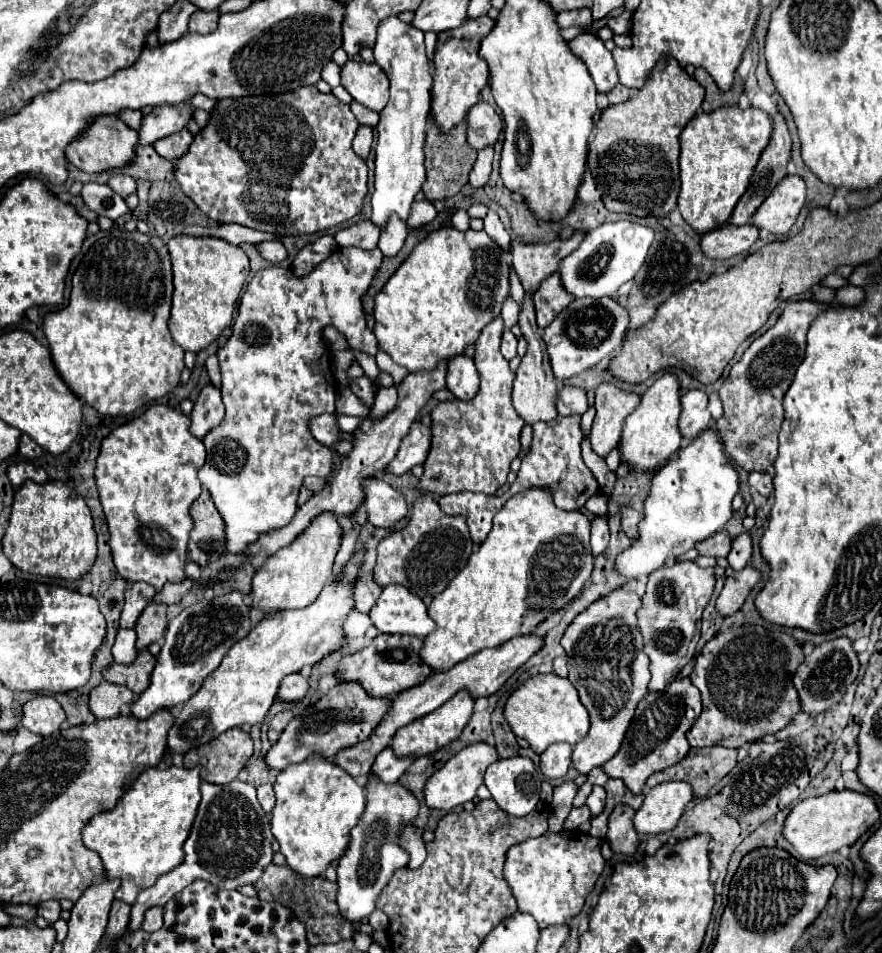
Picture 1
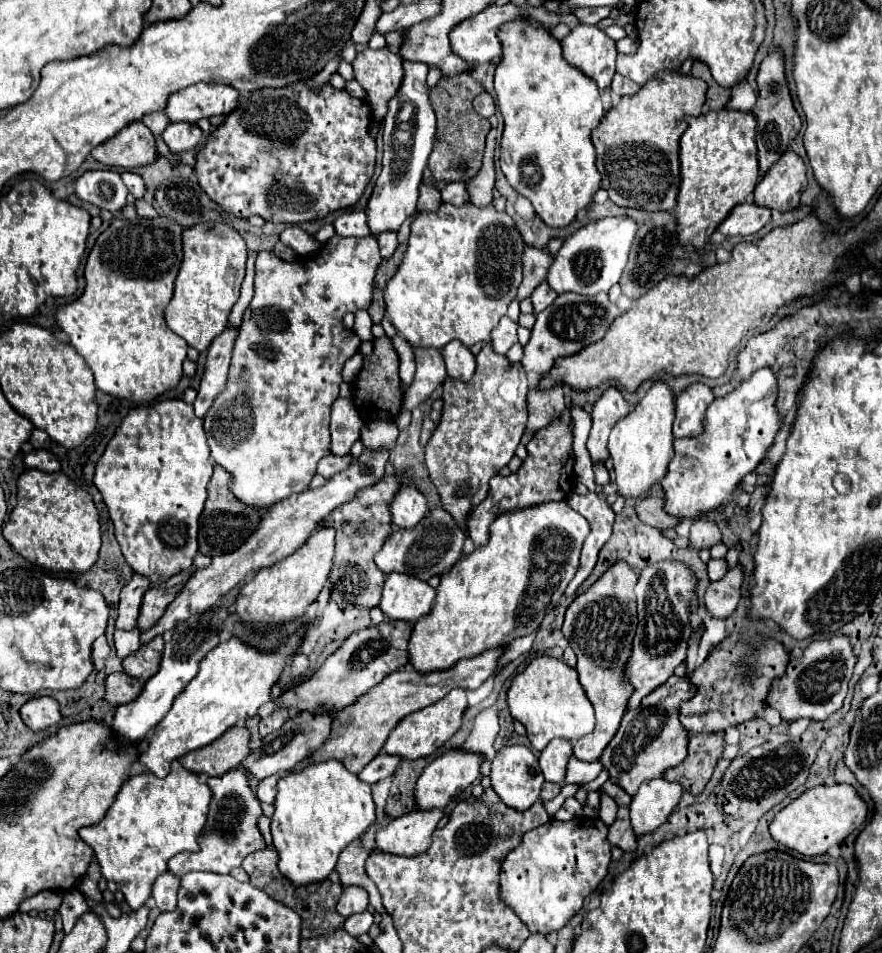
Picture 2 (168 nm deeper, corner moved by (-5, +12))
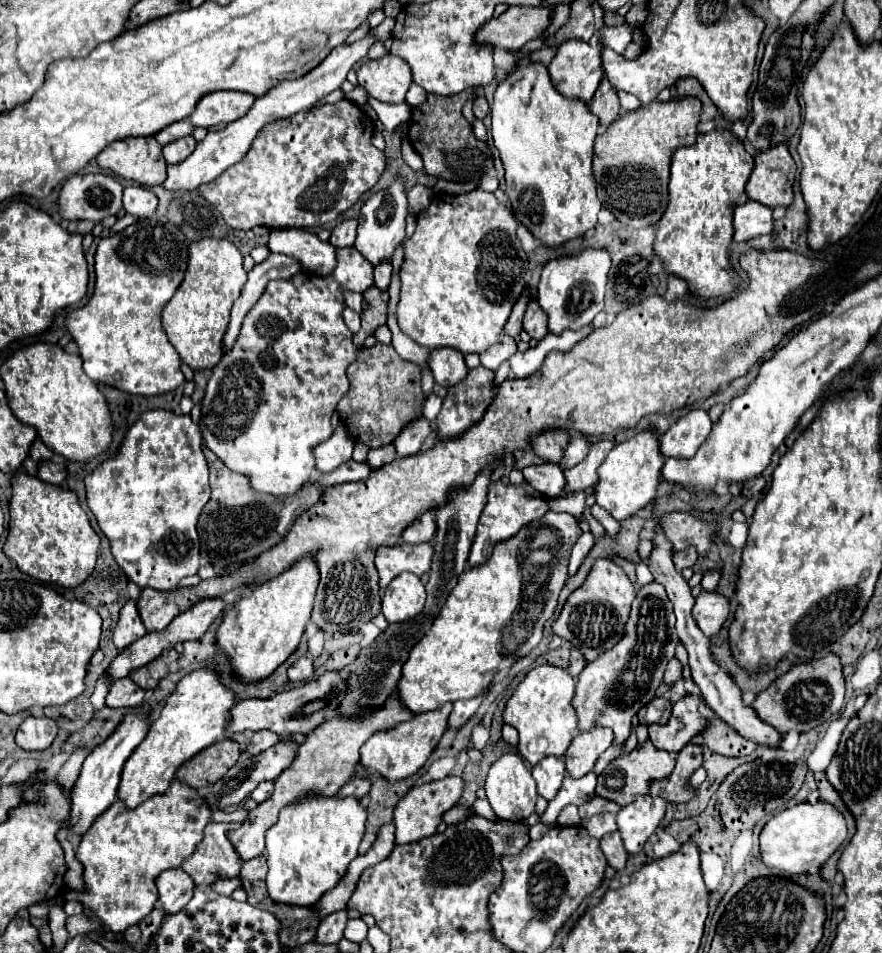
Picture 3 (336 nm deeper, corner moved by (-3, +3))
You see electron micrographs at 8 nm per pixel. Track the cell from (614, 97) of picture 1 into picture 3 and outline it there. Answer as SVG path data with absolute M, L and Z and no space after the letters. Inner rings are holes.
M618 92L618 98L620 98L620 104L622 104L622 112L632 112L632 110L636 110L636 108L640 108L642 104L640 104L640 100L636 98L636 96L632 96L632 94L628 94L628 92Z

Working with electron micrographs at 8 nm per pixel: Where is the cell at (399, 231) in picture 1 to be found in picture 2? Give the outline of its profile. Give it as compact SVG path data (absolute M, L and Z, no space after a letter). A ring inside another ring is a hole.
M384 231L384 233L378 235L376 239L378 239L378 245L380 245L380 255L382 255L384 259L392 257L392 253L394 253L396 247L398 247L398 233L396 233L396 231Z

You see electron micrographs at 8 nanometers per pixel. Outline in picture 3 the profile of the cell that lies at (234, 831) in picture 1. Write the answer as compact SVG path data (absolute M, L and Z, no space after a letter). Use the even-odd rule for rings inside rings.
M210 822L196 852L182 864L196 884L212 884L222 878L236 878L242 868L240 856L234 852L226 836L230 824Z

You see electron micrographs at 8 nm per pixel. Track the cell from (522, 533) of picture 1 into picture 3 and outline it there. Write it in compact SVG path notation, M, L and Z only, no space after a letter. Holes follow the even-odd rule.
M548 512L542 520L524 526L510 540L496 544L496 548L486 564L464 572L458 578L458 584L450 592L440 614L436 616L430 632L426 632L424 638L412 648L412 652L402 668L402 678L398 682L398 698L404 704L404 708L408 708L412 714L420 714L420 712L434 710L446 702L454 704L456 700L476 698L490 690L492 678L496 672L510 668L516 660L530 654L530 650L542 640L544 622L554 614L554 608L558 604L558 594L568 578L568 572L566 572L568 556L570 556L570 550L572 550L576 538L580 536L580 532L582 530L574 516L564 514L564 512L560 512L560 514ZM544 526L546 526L546 532L550 532L554 536L556 544L530 546L530 536L544 534L542 532ZM540 548L546 548L552 552L552 564L544 566L540 570L532 570L532 552L540 550Z

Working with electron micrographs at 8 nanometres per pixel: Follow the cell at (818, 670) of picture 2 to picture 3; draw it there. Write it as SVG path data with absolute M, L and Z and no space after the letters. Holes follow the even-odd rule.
M828 654L820 660L792 666L786 674L774 680L764 692L760 692L750 706L760 716L760 720L774 726L782 734L790 730L808 732L840 712L844 704L844 692L846 684L842 676L840 658L836 654Z

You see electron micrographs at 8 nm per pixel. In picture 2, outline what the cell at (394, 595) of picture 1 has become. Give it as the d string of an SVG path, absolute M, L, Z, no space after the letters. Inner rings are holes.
M390 573L382 591L380 609L390 619L416 621L432 611L436 591L406 573Z

